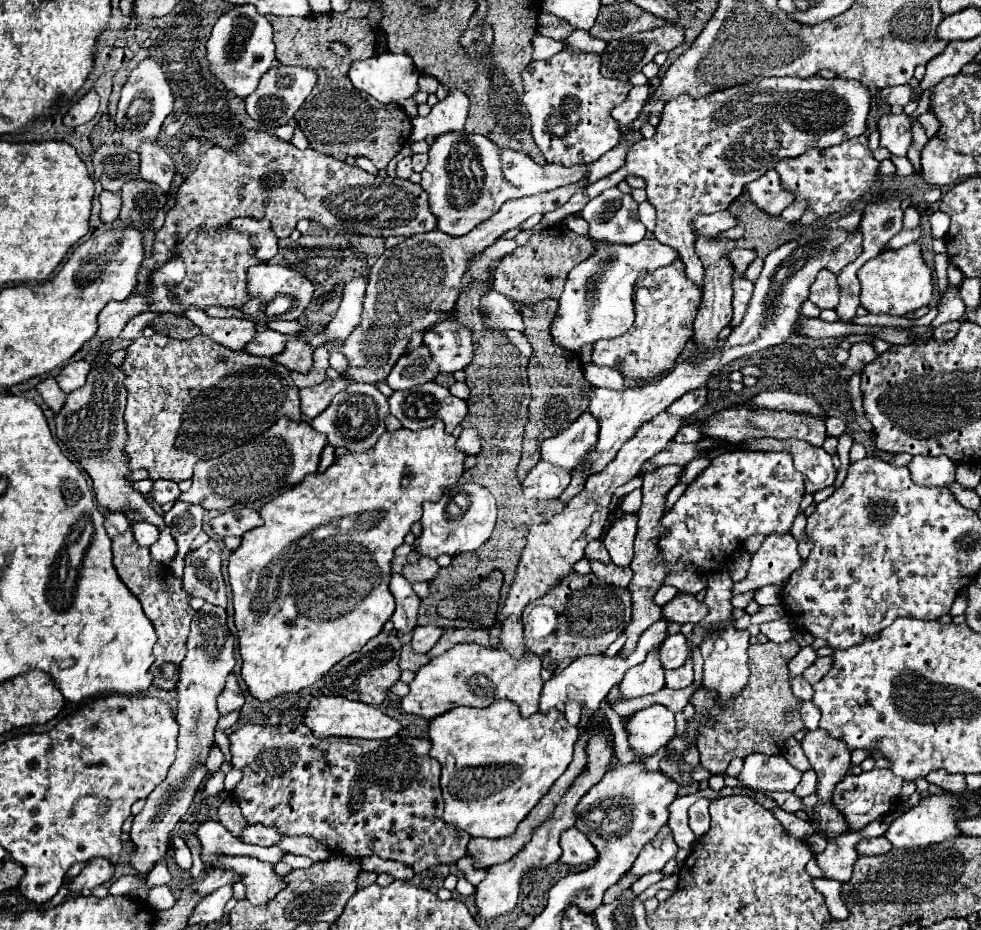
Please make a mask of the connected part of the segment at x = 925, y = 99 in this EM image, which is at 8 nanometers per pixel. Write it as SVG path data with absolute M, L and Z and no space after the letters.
M933 87L924 92L922 98L918 102L918 108L915 112L912 113L912 116L908 116L908 120L910 120L910 126L912 126L912 122L916 120L916 117L928 111L928 108L930 106L930 94L932 93L932 91Z

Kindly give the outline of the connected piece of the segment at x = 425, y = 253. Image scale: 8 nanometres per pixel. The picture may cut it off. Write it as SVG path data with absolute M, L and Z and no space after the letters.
M620 142L612 152L604 154L604 158L590 164L588 168L592 170L592 178L588 178L588 182L580 182L580 186L562 186L560 190L552 190L546 194L508 200L492 218L476 226L466 236L452 238L440 230L432 230L432 232L412 236L410 240L398 244L400 248L388 248L370 270L368 286L362 302L362 320L352 330L352 334L344 340L340 350L348 360L348 370L340 374L340 378L336 380L326 380L322 384L302 388L300 390L302 414L308 420L314 420L320 412L324 412L330 406L332 398L352 382L366 382L366 384L384 382L390 370L394 368L396 360L404 354L410 342L408 336L412 336L412 332L428 330L436 322L444 320L450 312L454 312L458 294L462 290L462 278L468 270L468 262L476 254L480 254L480 250L492 246L504 232L516 228L530 216L546 214L560 208L562 204L568 202L572 194L576 194L576 190L616 172L624 164L628 148L630 144Z

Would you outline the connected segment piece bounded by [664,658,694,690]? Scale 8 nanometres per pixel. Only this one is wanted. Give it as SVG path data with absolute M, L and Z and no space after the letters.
M692 658L684 664L684 666L680 666L680 668L676 668L676 670L668 670L666 672L666 688L686 688L686 686L690 686L692 684L692 680L694 680L694 674L692 674Z

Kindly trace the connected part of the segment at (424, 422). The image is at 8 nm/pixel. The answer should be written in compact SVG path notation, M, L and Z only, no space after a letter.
M428 382L422 386L414 386L412 390L396 390L390 398L390 412L402 422L404 428L408 430L420 430L420 428L428 428L432 426L436 420L442 420L446 424L446 430L452 432L466 416L466 402L452 396L448 388L438 386L436 382Z

